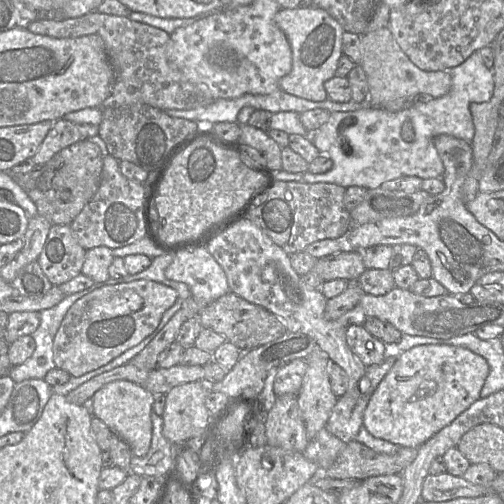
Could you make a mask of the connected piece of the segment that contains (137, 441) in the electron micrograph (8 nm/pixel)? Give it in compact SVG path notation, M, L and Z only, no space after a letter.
M117 380L105 384L92 396L91 408L95 417L129 445L133 455L141 457L147 454L151 445L154 401L154 395L144 386L128 380Z

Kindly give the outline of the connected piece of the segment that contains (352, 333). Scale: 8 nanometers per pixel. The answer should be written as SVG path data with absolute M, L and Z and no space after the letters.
M350 325L345 334L349 348L366 367L379 364L385 359L387 345L371 335L363 325Z

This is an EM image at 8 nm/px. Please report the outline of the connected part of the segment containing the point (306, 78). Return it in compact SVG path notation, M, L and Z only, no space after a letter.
M281 8L275 15L276 25L288 39L292 51L292 69L279 80L279 89L310 101L328 98L324 83L335 76L342 53L344 29L329 13L321 8Z

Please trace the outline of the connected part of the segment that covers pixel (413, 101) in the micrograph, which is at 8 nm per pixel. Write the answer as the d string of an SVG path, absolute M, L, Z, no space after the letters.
M479 52L472 53L462 64L451 69L445 69L451 75L450 91L439 98L403 97L382 103L378 106L363 105L356 111L332 112L328 121L314 132L308 132L300 121L300 114L292 111L282 111L272 114L270 129L281 130L290 134L298 134L309 139L318 149L320 155L333 161L332 168L321 174L305 172L303 182L332 183L345 189L350 186L360 186L368 190L380 188L382 183L403 176L442 178L444 166L434 146L433 139L440 134L446 134L462 139L471 144L475 128L469 105L473 102L483 103L491 99L494 90L492 69L483 63Z

